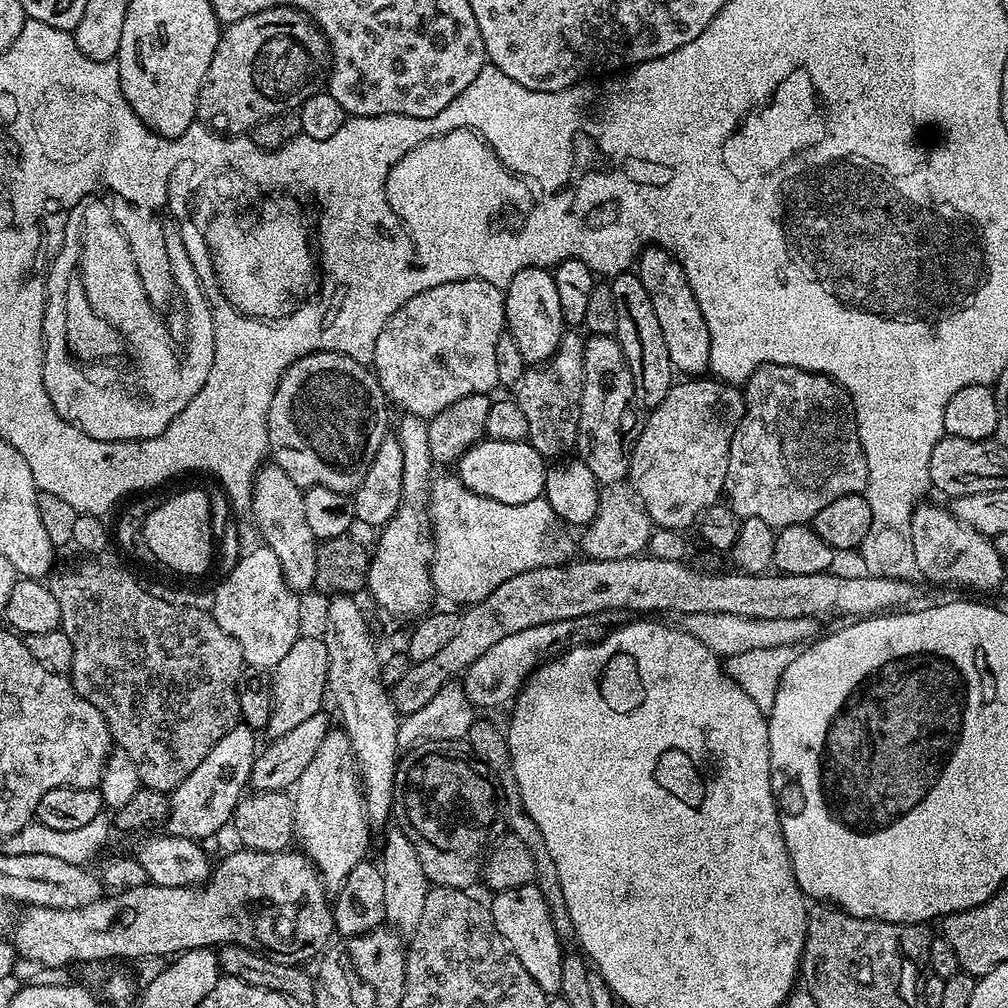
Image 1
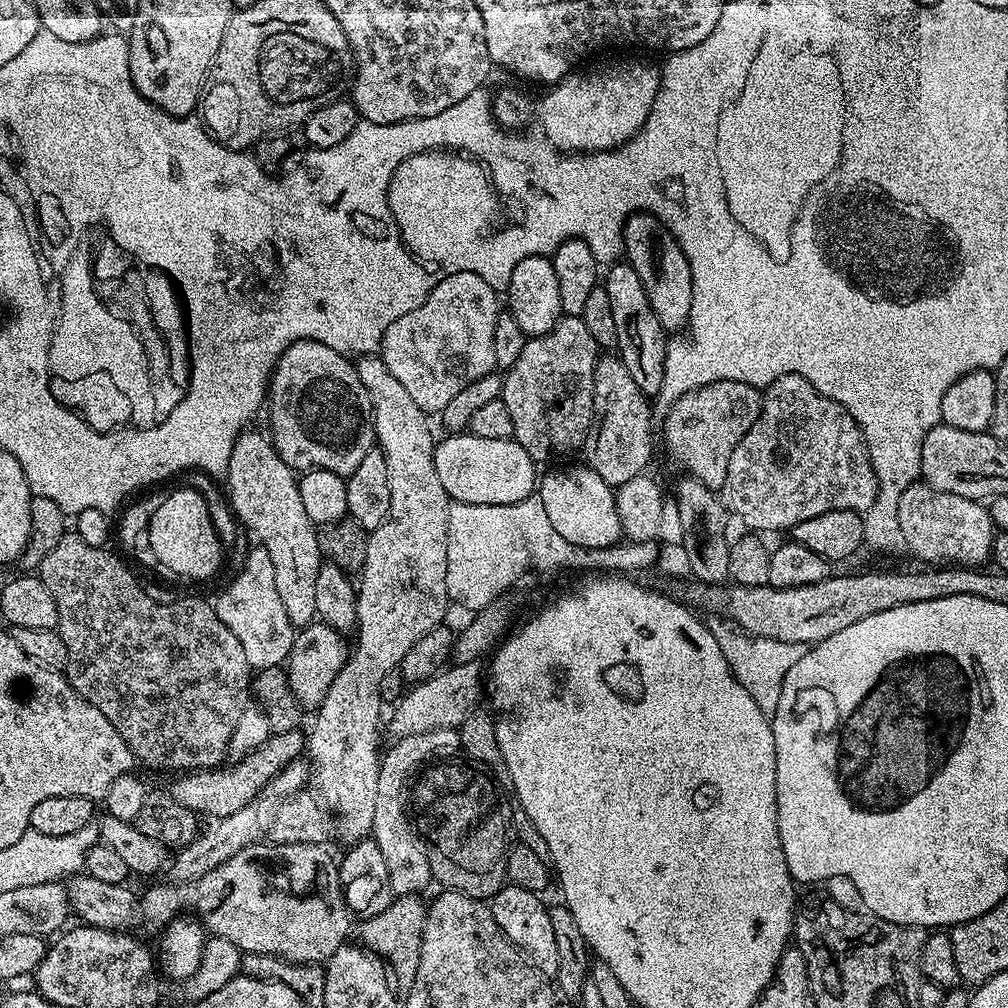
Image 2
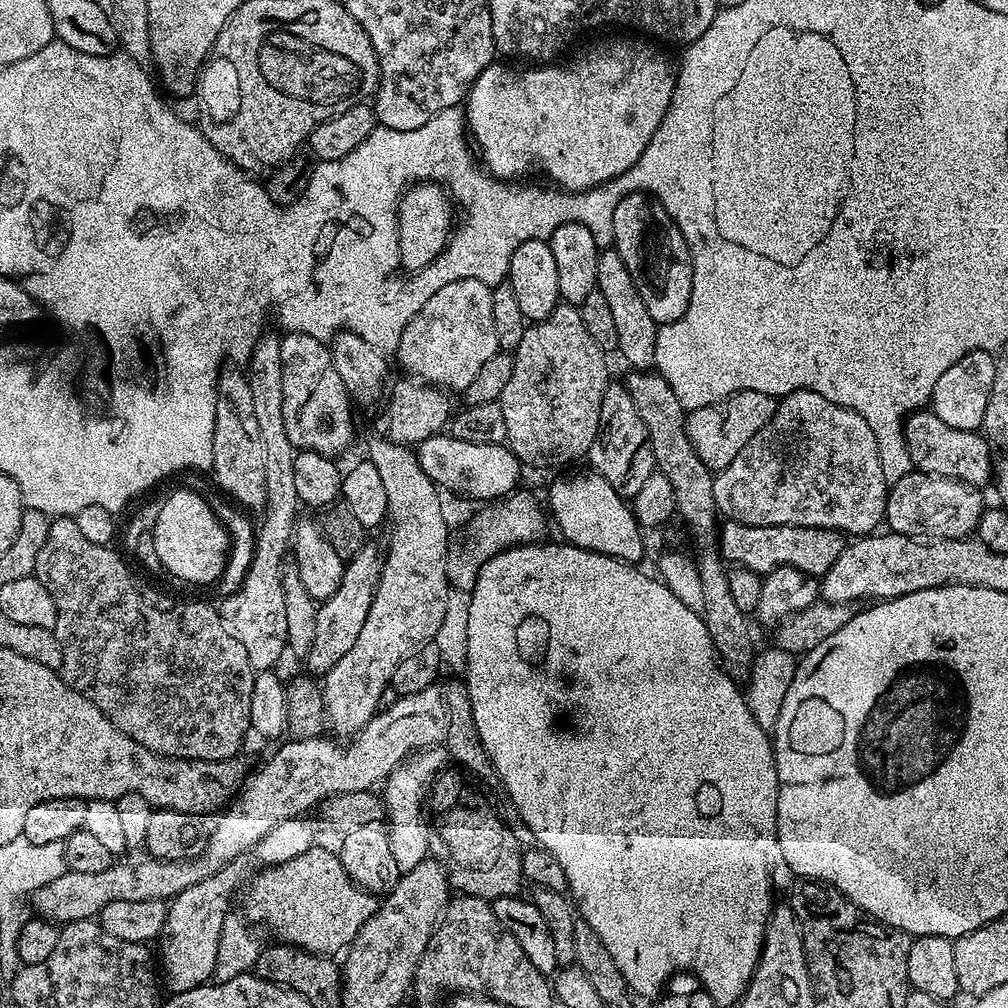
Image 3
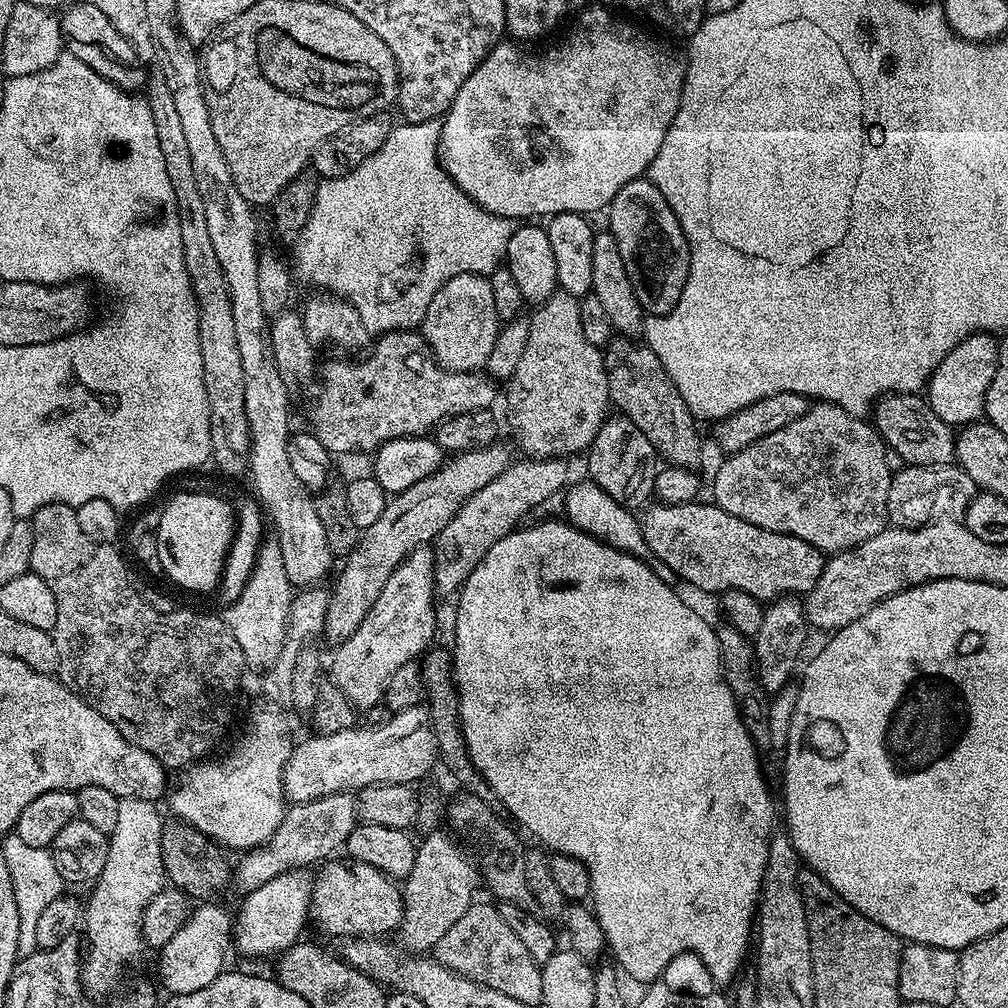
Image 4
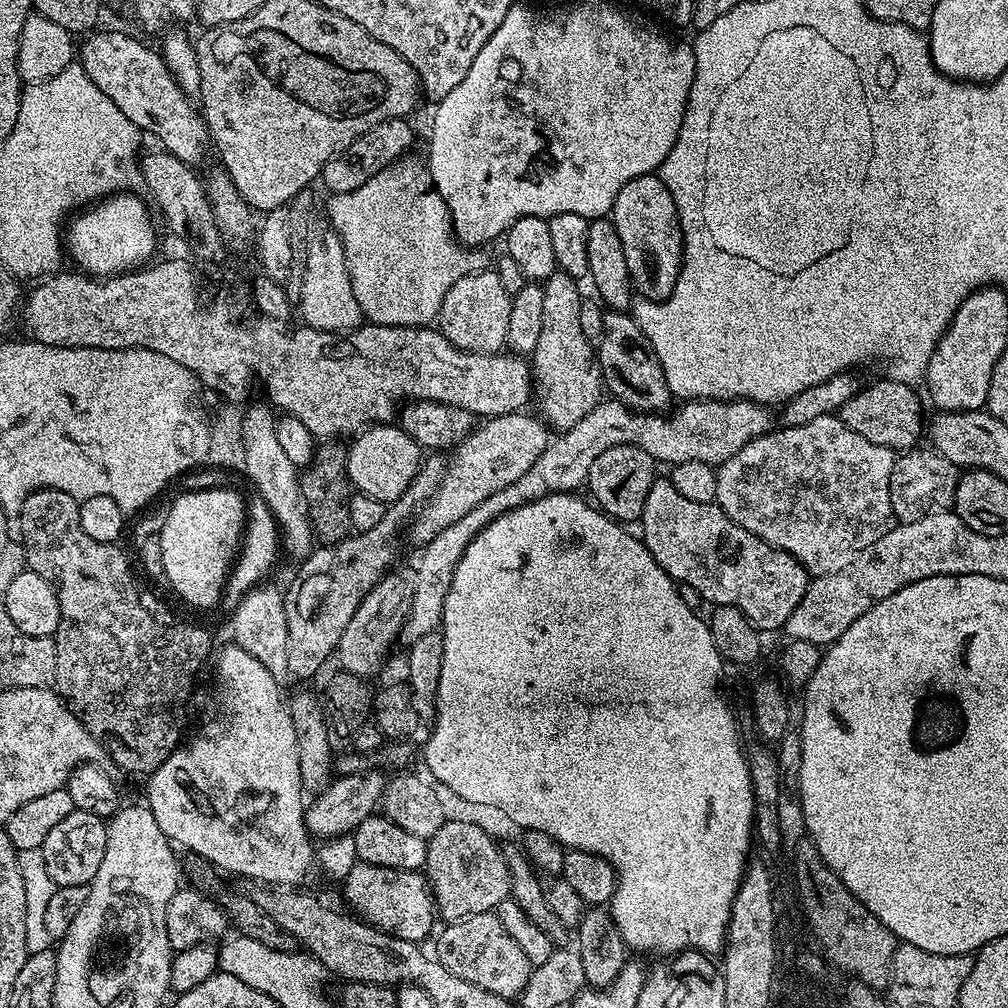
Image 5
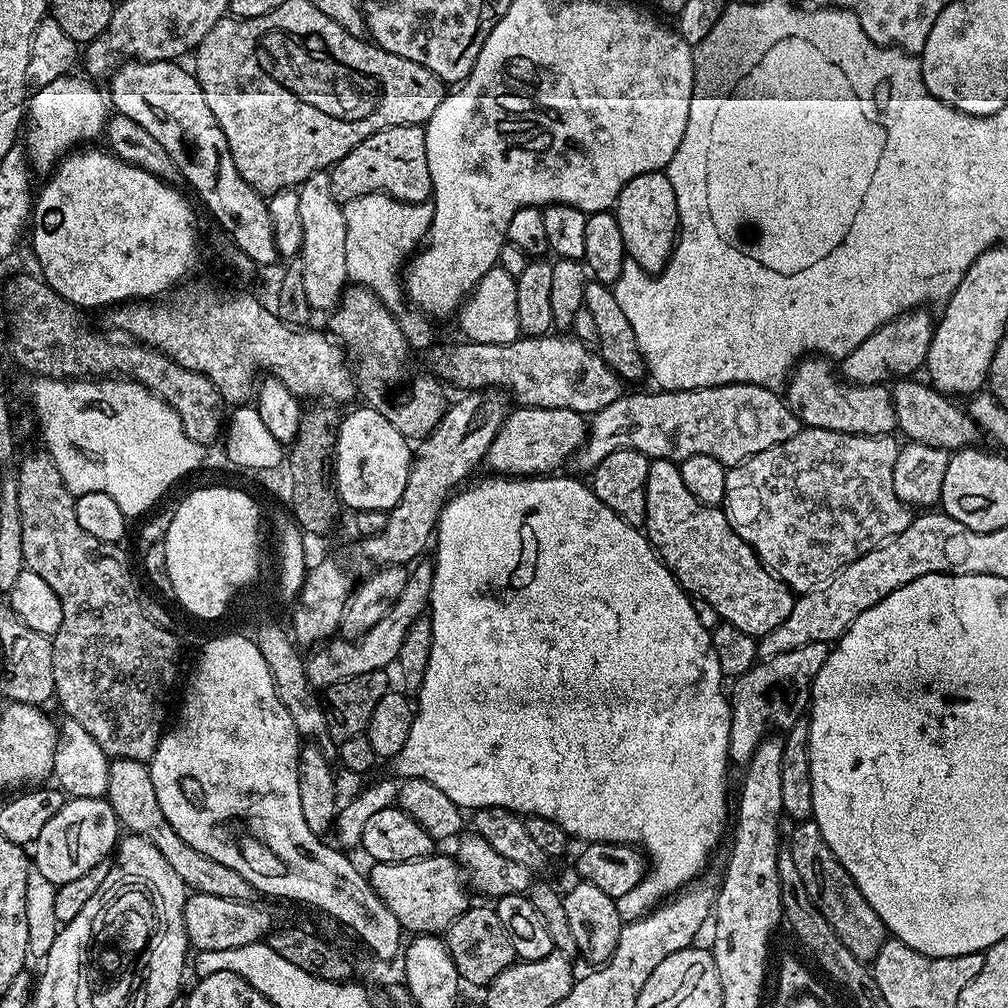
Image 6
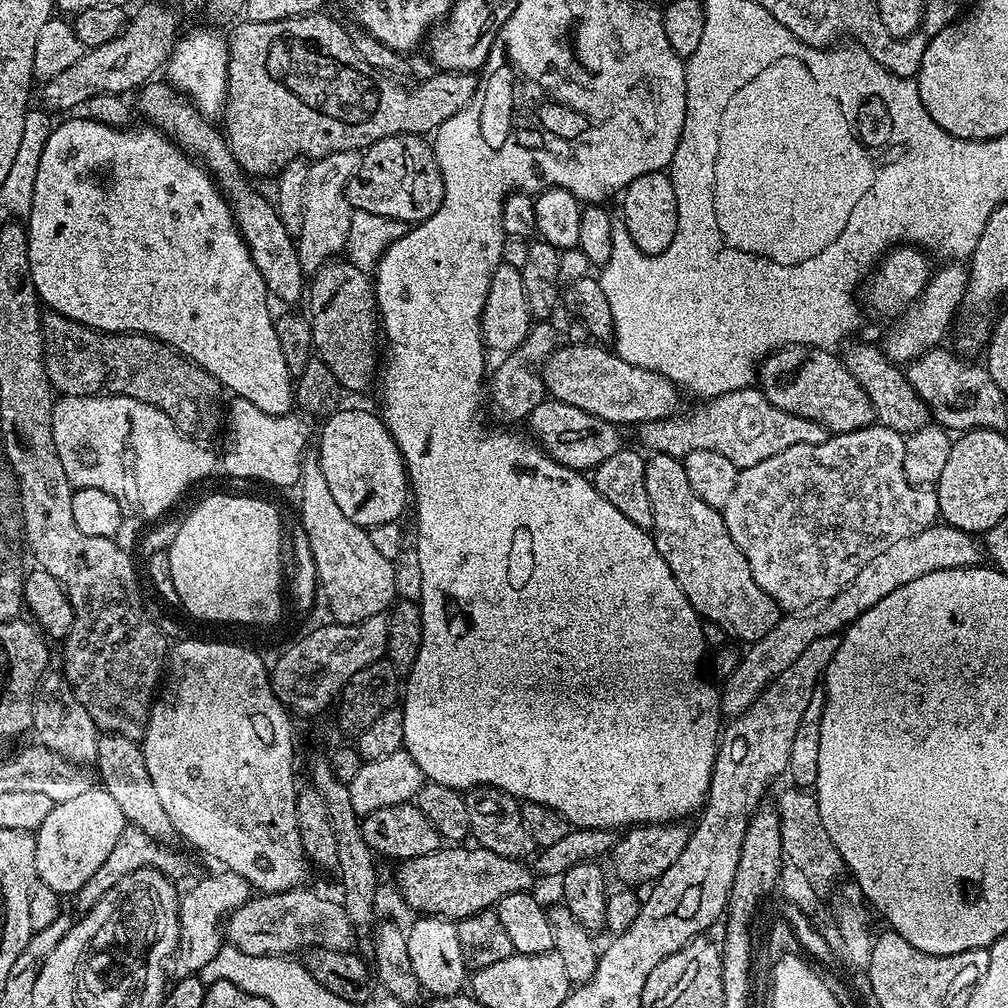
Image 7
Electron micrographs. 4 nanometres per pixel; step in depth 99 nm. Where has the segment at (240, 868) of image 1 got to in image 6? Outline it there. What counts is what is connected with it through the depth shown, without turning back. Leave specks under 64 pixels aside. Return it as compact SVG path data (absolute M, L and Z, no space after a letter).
M433 854L426 858L418 858L410 862L386 862L385 864L373 863L372 869L367 869L368 881L372 888L382 898L382 902L390 908L394 918L403 926L408 934L444 934L448 927L459 918L470 906L468 900L469 889L466 887L466 877L457 861L451 855L440 856Z

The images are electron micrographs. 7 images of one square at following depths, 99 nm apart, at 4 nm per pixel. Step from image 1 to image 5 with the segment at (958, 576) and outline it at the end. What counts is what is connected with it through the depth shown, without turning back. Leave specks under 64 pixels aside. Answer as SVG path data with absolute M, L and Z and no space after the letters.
M909 450L897 455L896 465L890 474L890 506L894 506L894 514L900 522L917 520L932 512L943 512L956 503L961 469L935 450L920 451Z

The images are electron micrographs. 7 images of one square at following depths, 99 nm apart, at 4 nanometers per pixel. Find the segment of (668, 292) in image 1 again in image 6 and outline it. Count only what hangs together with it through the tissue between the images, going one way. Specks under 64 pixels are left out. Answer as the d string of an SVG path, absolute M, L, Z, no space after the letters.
M659 171L630 178L630 182L622 186L622 194L618 194L614 211L618 227L622 229L622 242L627 259L649 274L662 271L676 249L680 231L678 202L668 175Z

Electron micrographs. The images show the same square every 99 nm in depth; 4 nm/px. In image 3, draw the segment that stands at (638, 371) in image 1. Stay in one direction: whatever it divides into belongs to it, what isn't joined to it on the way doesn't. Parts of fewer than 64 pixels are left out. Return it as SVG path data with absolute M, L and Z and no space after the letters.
M614 250L601 251L598 258L598 278L596 287L606 296L610 306L611 316L618 330L618 352L624 355L624 360L632 370L648 370L656 364L654 346L657 342L656 330L658 325L650 318L650 310L642 303L642 294L634 286L634 278L630 278L630 270L626 270L626 262Z

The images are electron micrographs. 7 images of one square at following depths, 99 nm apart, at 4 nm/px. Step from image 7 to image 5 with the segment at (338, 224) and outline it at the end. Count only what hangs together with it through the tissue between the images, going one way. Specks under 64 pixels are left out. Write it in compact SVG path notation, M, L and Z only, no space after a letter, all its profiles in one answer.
M325 232L325 236L320 236L317 240L315 237L308 245L309 262L298 303L298 316L304 319L301 321L309 328L317 328L323 332L351 332L360 327L365 314L358 306L358 298L354 298L344 257L344 242L335 232Z

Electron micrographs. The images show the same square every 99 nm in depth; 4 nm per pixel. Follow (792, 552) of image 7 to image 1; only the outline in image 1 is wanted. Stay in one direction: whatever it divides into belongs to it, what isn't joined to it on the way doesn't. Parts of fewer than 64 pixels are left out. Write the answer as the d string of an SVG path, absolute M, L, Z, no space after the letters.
M763 364L746 381L742 388L744 394L744 417L740 419L740 425L736 428L734 438L730 442L730 454L728 455L728 469L726 470L726 482L724 492L727 503L737 516L748 518L760 518L775 530L794 526L795 524L807 524L811 522L834 498L842 498L846 494L861 494L868 487L868 457L862 450L862 442L858 438L856 429L856 415L852 413L852 398L847 391L833 377L824 376L820 372L807 372L798 366L789 364Z

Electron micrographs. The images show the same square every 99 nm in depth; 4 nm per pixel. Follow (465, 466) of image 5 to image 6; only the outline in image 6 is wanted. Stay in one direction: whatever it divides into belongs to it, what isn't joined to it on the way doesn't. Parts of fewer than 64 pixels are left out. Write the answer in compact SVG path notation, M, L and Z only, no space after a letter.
M516 406L509 411L504 425L498 430L494 442L490 446L486 457L493 473L502 476L514 476L517 478L531 478L541 474L555 473L562 464L575 457L576 451L584 444L590 435L590 424L581 413L565 408L526 408Z

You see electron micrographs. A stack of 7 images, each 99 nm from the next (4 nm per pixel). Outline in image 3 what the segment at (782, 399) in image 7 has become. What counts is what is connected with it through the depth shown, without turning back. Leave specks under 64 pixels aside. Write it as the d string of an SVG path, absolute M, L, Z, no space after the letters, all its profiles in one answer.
M931 410L913 412L904 422L906 450L910 450L913 469L931 476L945 476L963 484L984 486L994 476L994 455L989 441L979 431L954 430Z

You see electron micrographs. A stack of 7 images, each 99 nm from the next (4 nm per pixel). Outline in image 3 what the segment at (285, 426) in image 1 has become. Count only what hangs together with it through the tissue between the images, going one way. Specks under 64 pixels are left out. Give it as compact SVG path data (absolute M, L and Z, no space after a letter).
M289 332L281 339L280 353L282 354L282 422L286 422L286 434L292 447L301 452L317 452L323 456L339 457L339 452L346 451L356 436L356 424L352 421L354 401L338 370L334 370L329 345L310 334Z

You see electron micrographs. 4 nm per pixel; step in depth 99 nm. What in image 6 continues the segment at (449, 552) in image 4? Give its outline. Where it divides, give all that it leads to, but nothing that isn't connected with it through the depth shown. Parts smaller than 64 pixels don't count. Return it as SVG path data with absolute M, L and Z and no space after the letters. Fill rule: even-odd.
M727 384L699 390L655 391L629 391L610 402L610 406L594 413L590 420L590 435L574 457L577 473L591 473L602 462L602 458L606 458L606 454L618 450L638 450L643 456L647 456L649 461L681 462L692 455L709 455L725 466L731 466L742 463L754 454L762 454L762 450L770 450L770 446L786 442L786 438L794 438L794 434L798 434L802 427L800 419L788 408L785 397L779 391L762 386ZM417 563L409 571L408 581L402 594L392 603L392 609L367 634L357 636L355 639L333 638L321 643L313 651L317 652L312 657L310 655L307 657L306 671L313 689L327 690L331 684L337 684L351 676L383 672L389 667L387 664L395 665L399 661L402 642L406 642L406 632L430 608L428 599L432 593L432 564L424 563Z

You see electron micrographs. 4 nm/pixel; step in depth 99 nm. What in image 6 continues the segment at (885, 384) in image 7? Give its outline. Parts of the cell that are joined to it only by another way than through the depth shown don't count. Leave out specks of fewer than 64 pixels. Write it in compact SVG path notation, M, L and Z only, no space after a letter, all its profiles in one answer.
M900 378L891 385L892 405L894 406L899 435L904 435L905 441L942 448L949 454L962 448L973 447L979 441L976 439L981 439L982 436L979 426L972 421L971 416L963 407L956 408L957 401L955 399L945 396L937 388L932 387L931 383L921 380L920 378Z

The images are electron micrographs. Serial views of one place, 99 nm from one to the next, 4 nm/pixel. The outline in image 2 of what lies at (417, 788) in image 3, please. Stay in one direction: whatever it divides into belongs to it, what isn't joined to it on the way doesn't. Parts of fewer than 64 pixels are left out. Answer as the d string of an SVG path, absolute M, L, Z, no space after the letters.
M455 728L426 730L422 734L399 737L395 743L388 753L385 751L380 757L378 794L374 798L374 822L370 839L376 843L378 850L382 850L386 870L390 873L388 885L392 888L393 897L398 897L423 893L423 888L433 883L428 852L410 815L410 785L425 765L437 758L455 757L452 755L459 753L461 746L459 731Z

